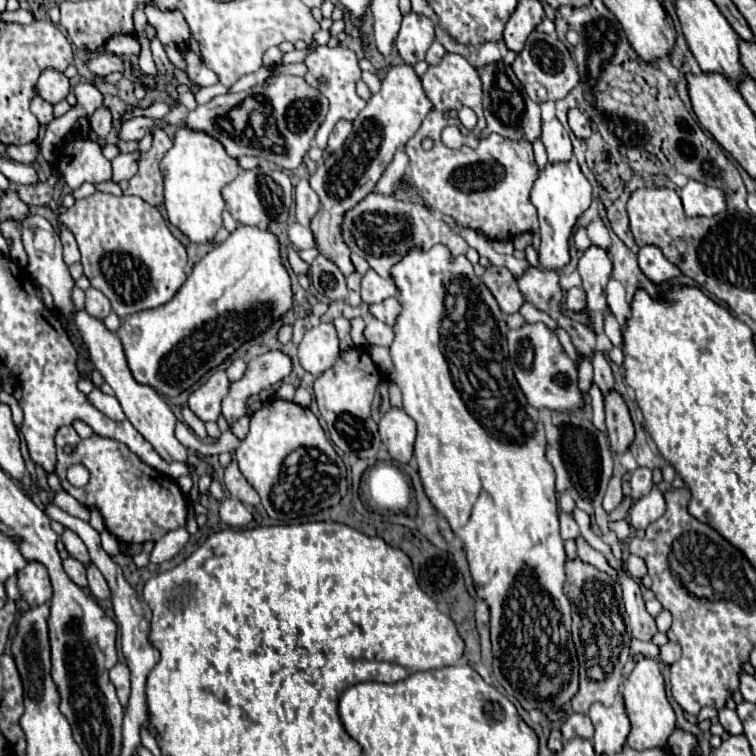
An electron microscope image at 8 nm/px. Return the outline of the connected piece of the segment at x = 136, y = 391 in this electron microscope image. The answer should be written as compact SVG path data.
M85 309L81 311L75 311L73 319L73 329L81 335L83 343L87 345L89 349L89 357L93 361L93 365L97 367L97 371L103 375L103 379L111 385L111 389L115 391L115 397L119 399L127 419L131 421L131 425L153 445L153 449L165 459L165 461L187 461L187 447L181 445L175 437L175 415L173 411L169 409L169 405L157 395L157 391L149 385L143 385L143 383L137 383L129 365L127 365L127 357L125 357L125 351L123 351L123 345L119 341L119 337L109 331L105 327L105 323L97 317L91 317Z

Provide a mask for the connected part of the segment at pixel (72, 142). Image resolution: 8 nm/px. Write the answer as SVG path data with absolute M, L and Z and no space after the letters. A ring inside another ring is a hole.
M66 137L57 153L56 163L60 177L71 189L77 189L85 181L101 183L111 179L111 163L91 139Z

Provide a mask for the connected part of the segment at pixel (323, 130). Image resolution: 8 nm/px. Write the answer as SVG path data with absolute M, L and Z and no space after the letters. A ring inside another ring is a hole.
M327 45L316 46L312 48L311 52L307 55L304 60L307 66L307 73L305 73L305 81L315 87L317 91L321 91L327 99L329 99L329 111L327 111L327 117L325 121L321 123L321 127L317 129L315 133L315 145L319 149L325 149L327 147L327 137L331 133L331 129L335 127L335 123L339 119L349 119L353 121L359 111L365 107L365 99L361 99L357 93L355 93L355 83L361 79L361 69L359 69L359 63L357 63L357 55L355 51L351 49L345 49L345 47L327 47ZM317 77L327 77L327 85L321 85L317 81Z

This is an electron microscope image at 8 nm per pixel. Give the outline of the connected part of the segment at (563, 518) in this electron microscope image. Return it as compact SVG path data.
M561 511L559 513L559 523L561 523L561 537L563 539L575 539L579 535L579 527L577 527L573 515Z

